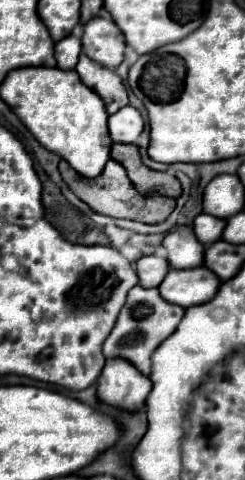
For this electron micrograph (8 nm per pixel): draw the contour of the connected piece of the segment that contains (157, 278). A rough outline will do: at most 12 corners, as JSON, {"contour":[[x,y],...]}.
{"contour":[[143,256],[135,270],[143,288],[157,288],[169,264],[159,256]]}

